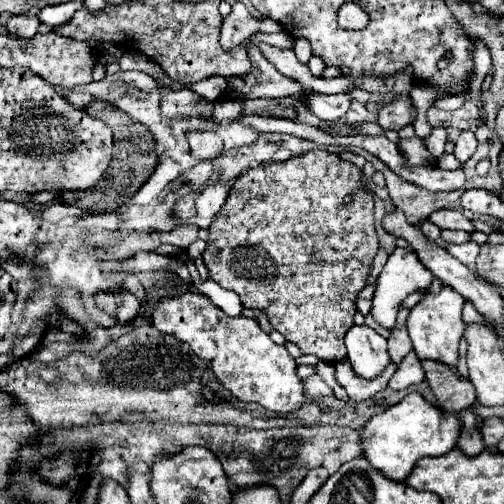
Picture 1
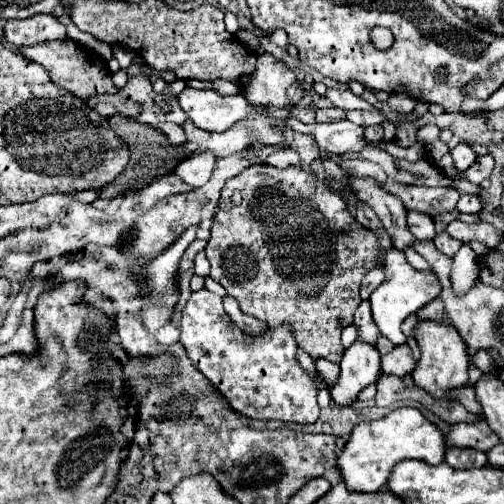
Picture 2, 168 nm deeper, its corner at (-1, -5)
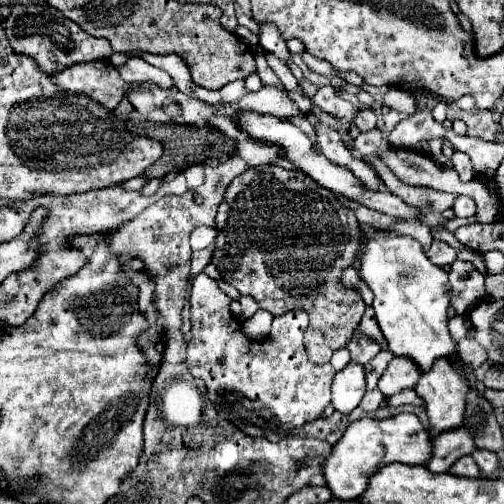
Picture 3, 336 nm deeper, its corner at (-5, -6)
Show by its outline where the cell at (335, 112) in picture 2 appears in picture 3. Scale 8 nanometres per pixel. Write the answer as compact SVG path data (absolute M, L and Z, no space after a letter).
M365 108L365 110L359 110L357 116L355 116L355 126L361 130L361 132L369 132L377 126L377 114L371 110L371 108Z

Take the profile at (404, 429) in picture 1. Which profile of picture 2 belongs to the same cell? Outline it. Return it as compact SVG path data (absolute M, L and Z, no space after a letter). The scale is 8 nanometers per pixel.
M399 407L377 421L355 425L351 431L351 439L337 459L337 465L343 471L347 489L373 493L381 491L387 485L389 475L399 461L419 459L431 465L439 465L445 459L445 449L445 435L435 423L425 419L423 413L415 407Z

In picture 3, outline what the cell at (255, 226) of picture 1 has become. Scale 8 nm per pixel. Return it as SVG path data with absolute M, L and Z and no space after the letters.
M259 166L249 168L239 174L225 192L225 198L217 212L217 240L213 252L213 264L223 274L223 280L235 286L241 294L253 296L261 308L269 310L273 316L281 316L289 310L305 310L309 314L309 328L305 332L307 356L315 364L327 364L331 354L345 348L355 328L361 322L365 304L355 290L341 284L341 272L349 268L361 248L359 222L351 208L343 206L335 196L321 196L323 190L317 188L307 176L299 176L279 166Z

